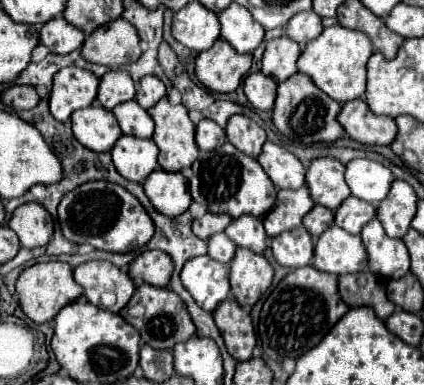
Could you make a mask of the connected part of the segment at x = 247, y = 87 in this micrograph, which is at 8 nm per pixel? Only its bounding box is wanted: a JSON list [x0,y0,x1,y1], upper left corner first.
[243,72,277,110]

